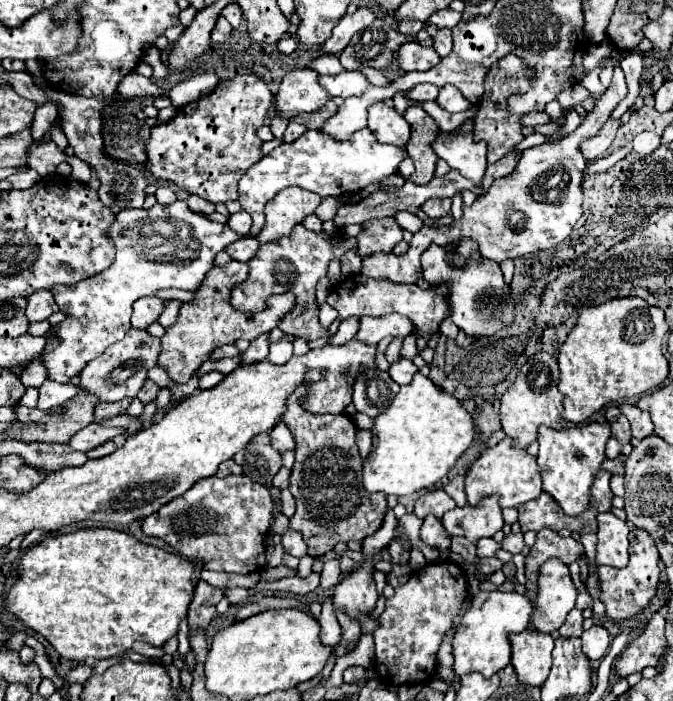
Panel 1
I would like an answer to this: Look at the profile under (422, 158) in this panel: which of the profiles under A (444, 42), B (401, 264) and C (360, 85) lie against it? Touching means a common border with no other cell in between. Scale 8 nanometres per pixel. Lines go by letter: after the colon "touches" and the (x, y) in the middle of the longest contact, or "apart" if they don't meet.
A: apart
B: apart
C: apart

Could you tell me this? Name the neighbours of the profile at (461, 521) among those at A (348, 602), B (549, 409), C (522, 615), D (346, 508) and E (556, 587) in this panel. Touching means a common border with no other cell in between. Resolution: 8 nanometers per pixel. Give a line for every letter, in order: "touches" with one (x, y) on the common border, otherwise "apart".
A: apart
B: apart
C: apart
D: apart
E: apart

